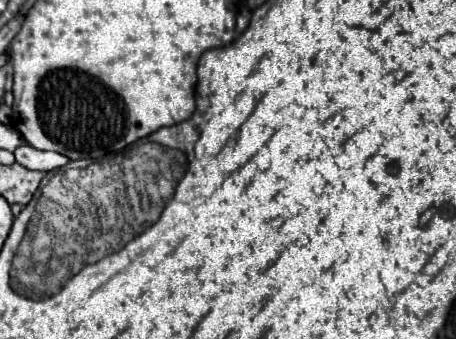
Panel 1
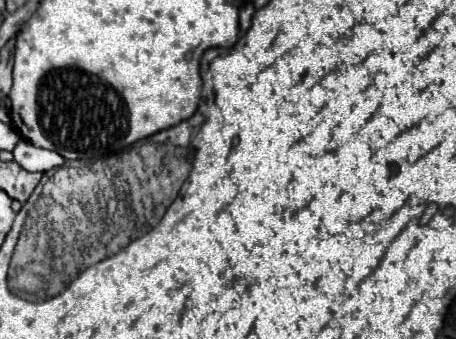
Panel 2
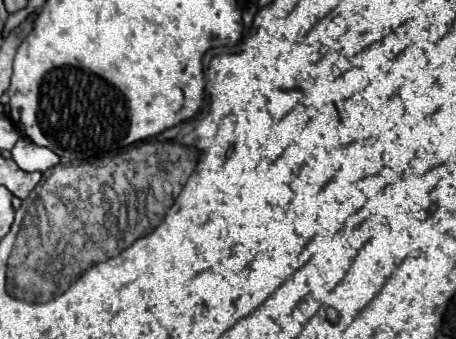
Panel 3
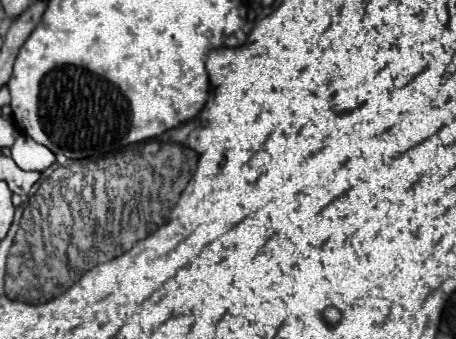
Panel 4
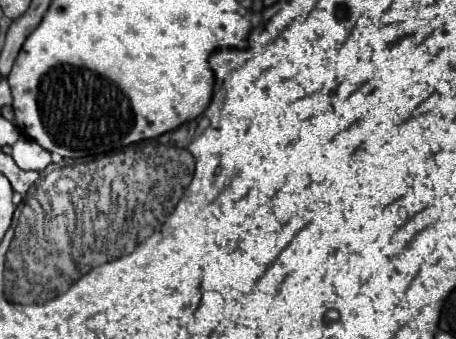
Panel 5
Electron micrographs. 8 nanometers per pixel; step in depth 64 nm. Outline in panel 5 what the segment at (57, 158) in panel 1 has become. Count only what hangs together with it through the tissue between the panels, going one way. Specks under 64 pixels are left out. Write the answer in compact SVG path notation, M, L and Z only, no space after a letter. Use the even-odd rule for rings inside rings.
M22 136L12 146L12 158L22 170L34 170L34 172L42 172L52 162L50 152L26 136Z

